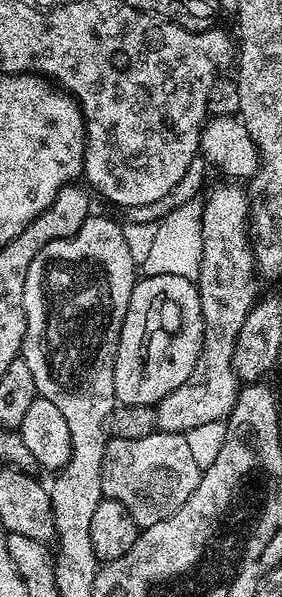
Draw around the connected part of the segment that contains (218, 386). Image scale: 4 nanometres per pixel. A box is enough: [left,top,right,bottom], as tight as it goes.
[155,181,258,433]

